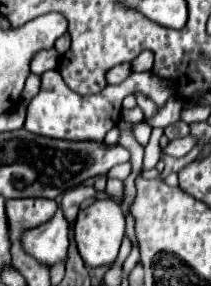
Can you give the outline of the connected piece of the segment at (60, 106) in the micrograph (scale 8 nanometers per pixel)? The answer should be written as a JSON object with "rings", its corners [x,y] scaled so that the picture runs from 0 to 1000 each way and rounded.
{"rings":[[[246,241],[199,255],[199,297],[190,325],[142,353],[133,367],[133,409],[114,444],[142,465],[246,479],[246,486],[313,486],[313,493],[455,493],[483,500],[502,465],[569,423],[569,367],[578,346],[635,318],[664,318],[701,332],[749,374],[777,374],[777,360],[825,332],[825,297],[806,283],[768,283],[758,269],[730,269],[711,248],[692,255],[626,255],[597,283],[569,297],[512,297],[455,332],[370,332],[351,325],[294,276],[294,262]]]}

